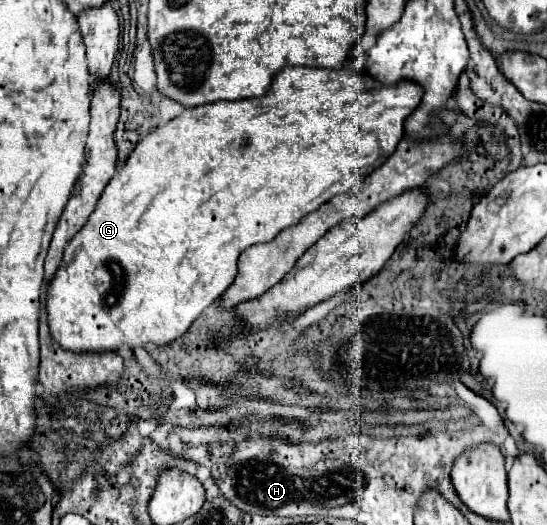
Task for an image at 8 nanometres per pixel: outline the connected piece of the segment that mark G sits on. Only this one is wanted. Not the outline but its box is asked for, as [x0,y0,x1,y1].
[46,64,422,354]

